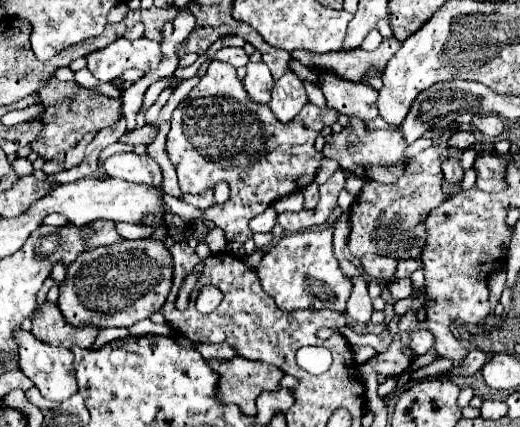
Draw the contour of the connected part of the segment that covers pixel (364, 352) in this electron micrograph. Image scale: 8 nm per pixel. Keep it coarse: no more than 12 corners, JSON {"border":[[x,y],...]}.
{"border":[[370,346],[352,347],[354,361],[364,364],[376,352]]}

